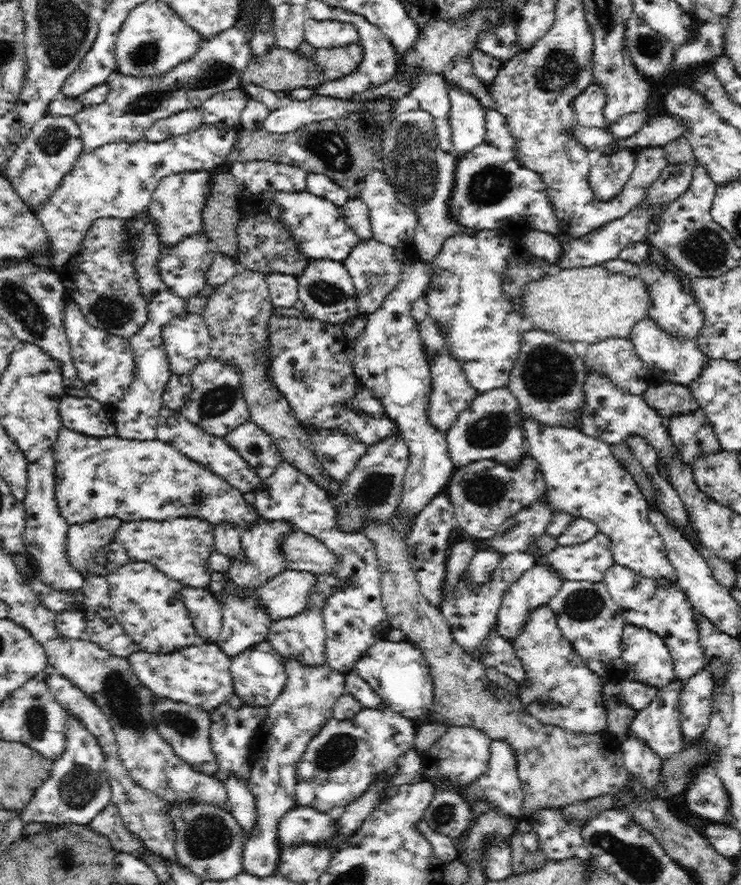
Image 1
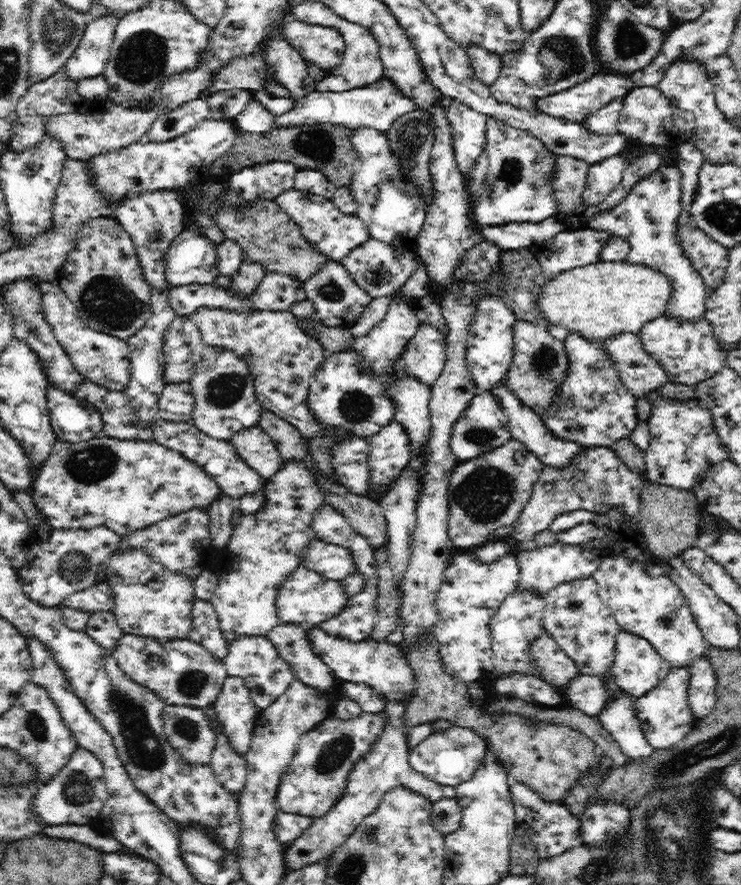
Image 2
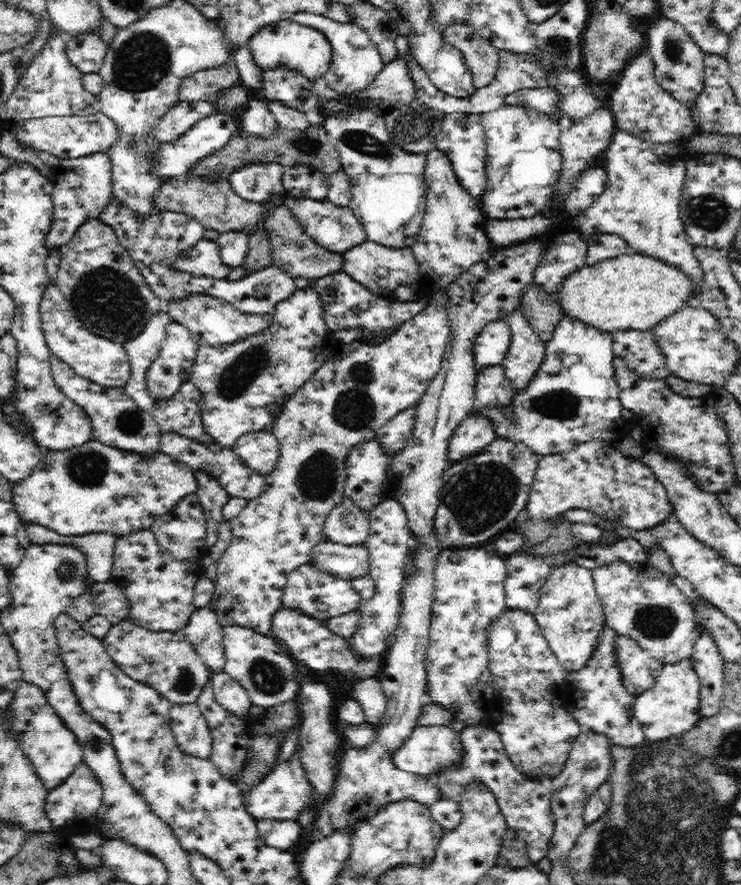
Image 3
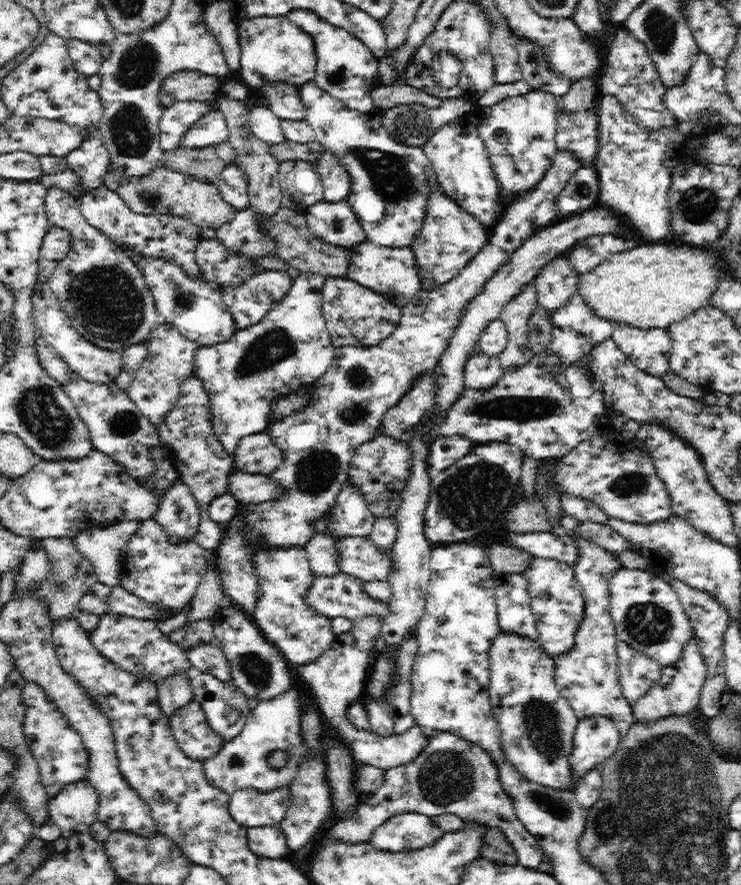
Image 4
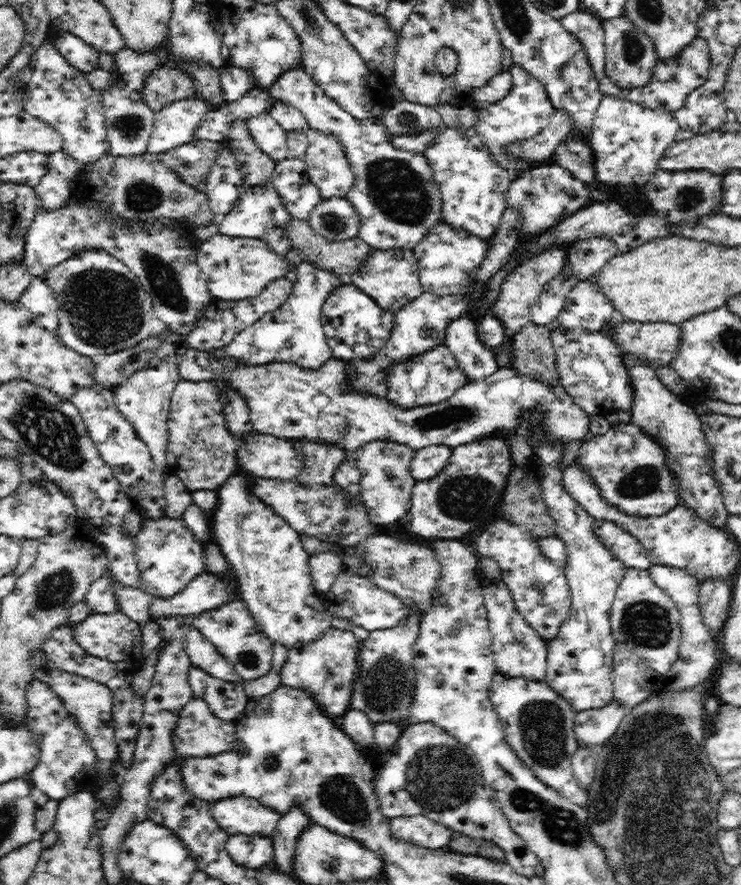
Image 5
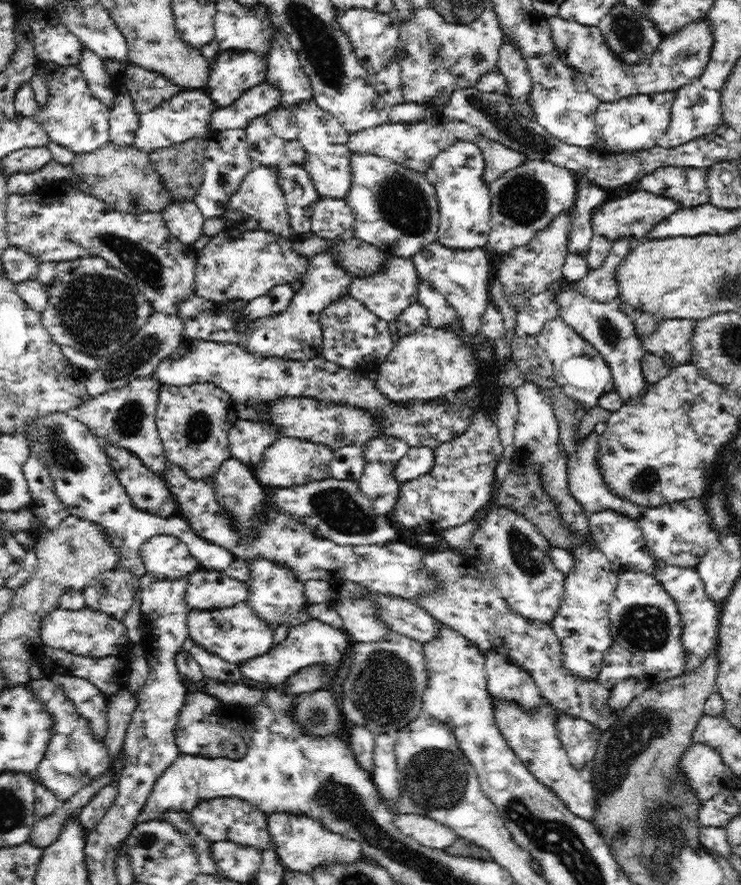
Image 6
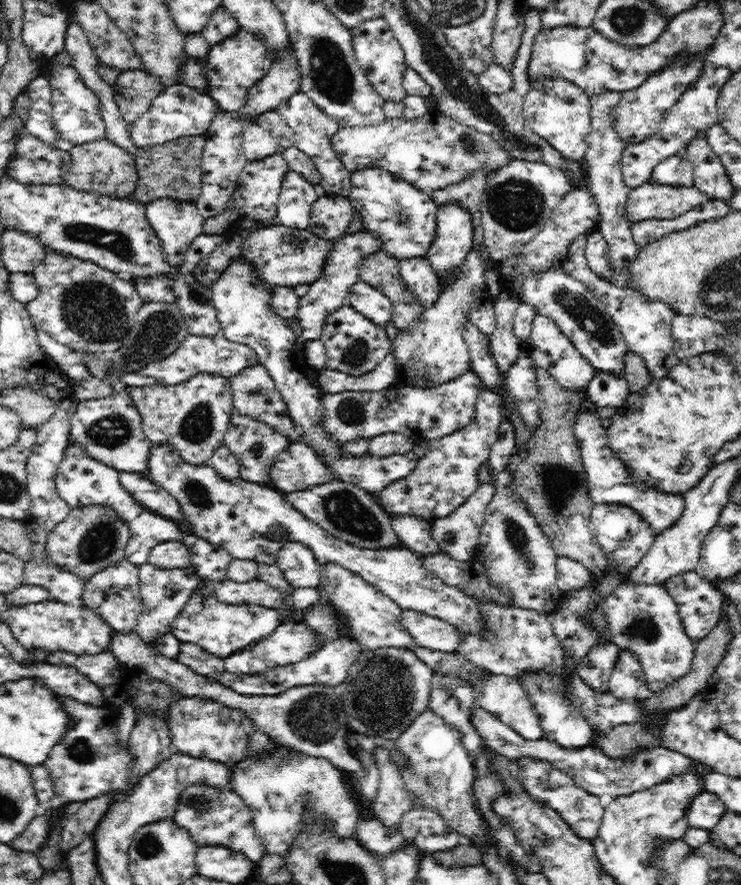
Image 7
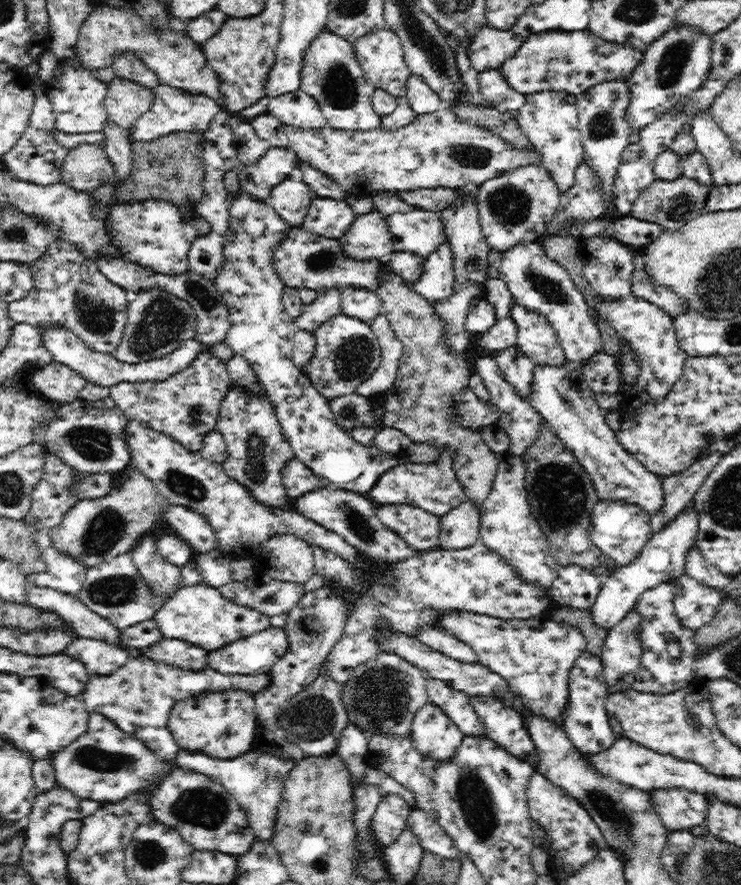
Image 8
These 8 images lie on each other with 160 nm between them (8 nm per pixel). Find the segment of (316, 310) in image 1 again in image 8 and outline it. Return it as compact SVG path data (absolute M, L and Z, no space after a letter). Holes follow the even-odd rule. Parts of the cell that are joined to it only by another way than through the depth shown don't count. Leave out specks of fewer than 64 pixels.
M346 314L332 316L314 332L316 354L302 373L308 376L314 389L321 392L330 402L342 396L356 393L356 388L367 380L381 364L381 347L369 323Z

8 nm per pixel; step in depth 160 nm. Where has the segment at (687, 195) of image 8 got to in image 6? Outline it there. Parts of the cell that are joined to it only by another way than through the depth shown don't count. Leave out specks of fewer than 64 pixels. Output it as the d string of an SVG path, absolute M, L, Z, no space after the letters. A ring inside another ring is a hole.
M638 190L625 197L606 200L593 212L593 234L606 237L614 242L616 239L624 238L628 241L633 238L644 238L648 236L653 226L668 218L674 212L682 209L680 201L670 200L670 197L662 197L656 193Z

